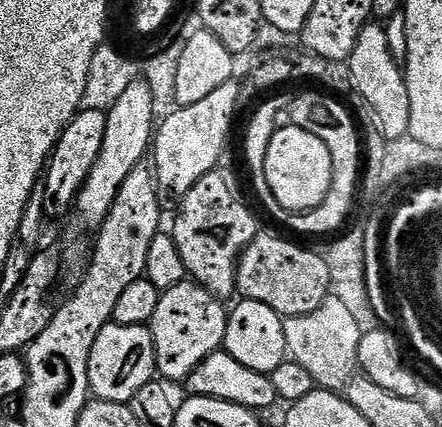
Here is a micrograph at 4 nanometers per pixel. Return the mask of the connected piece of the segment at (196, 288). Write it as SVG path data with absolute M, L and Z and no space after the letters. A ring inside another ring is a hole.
M184 280L180 286L162 291L149 329L155 337L155 364L164 379L186 380L203 361L223 346L228 307L206 286ZM167 377L167 378L166 378Z

